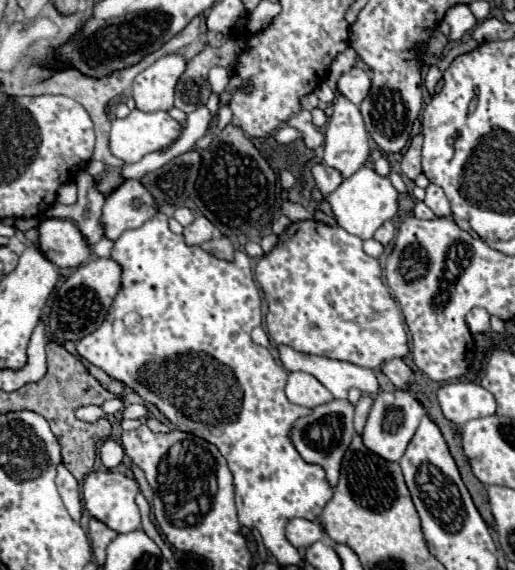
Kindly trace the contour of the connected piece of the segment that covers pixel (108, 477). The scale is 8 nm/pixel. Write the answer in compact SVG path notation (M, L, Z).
M98 470L98 472L90 472L84 480L84 502L86 502L86 510L98 518L100 522L104 522L108 528L116 530L116 532L132 532L140 528L140 512L138 506L134 502L138 494L138 482L126 474L120 472L112 472L112 470Z

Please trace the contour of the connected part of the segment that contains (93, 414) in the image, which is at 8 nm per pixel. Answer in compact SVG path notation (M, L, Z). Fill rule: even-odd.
M86 406L76 412L76 416L84 422L96 422L98 418L108 418L108 414L100 406Z

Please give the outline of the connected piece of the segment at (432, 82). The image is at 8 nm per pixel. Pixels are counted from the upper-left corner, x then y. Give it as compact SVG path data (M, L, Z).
M432 66L432 68L428 70L428 74L426 74L426 80L424 80L424 86L428 88L430 96L434 96L434 90L436 90L436 84L438 84L440 78L442 78L442 72L438 70L438 66Z

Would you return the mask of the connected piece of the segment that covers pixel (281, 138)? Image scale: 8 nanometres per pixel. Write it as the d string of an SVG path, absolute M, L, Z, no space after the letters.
M282 126L282 128L276 132L276 140L278 140L280 144L290 144L290 142L294 142L294 140L298 140L298 138L302 138L302 134L300 134L298 128L292 128L292 126Z

